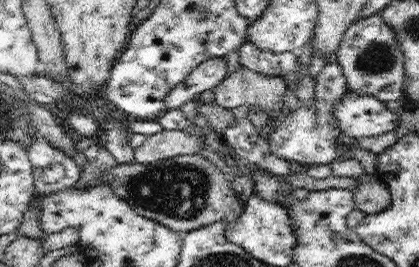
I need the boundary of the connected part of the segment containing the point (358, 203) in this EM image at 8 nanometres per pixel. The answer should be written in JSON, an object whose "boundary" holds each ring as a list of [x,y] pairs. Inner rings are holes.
{"boundary":[[[374,174],[359,176],[359,187],[353,193],[355,206],[367,214],[379,213],[391,205],[388,185]]]}

